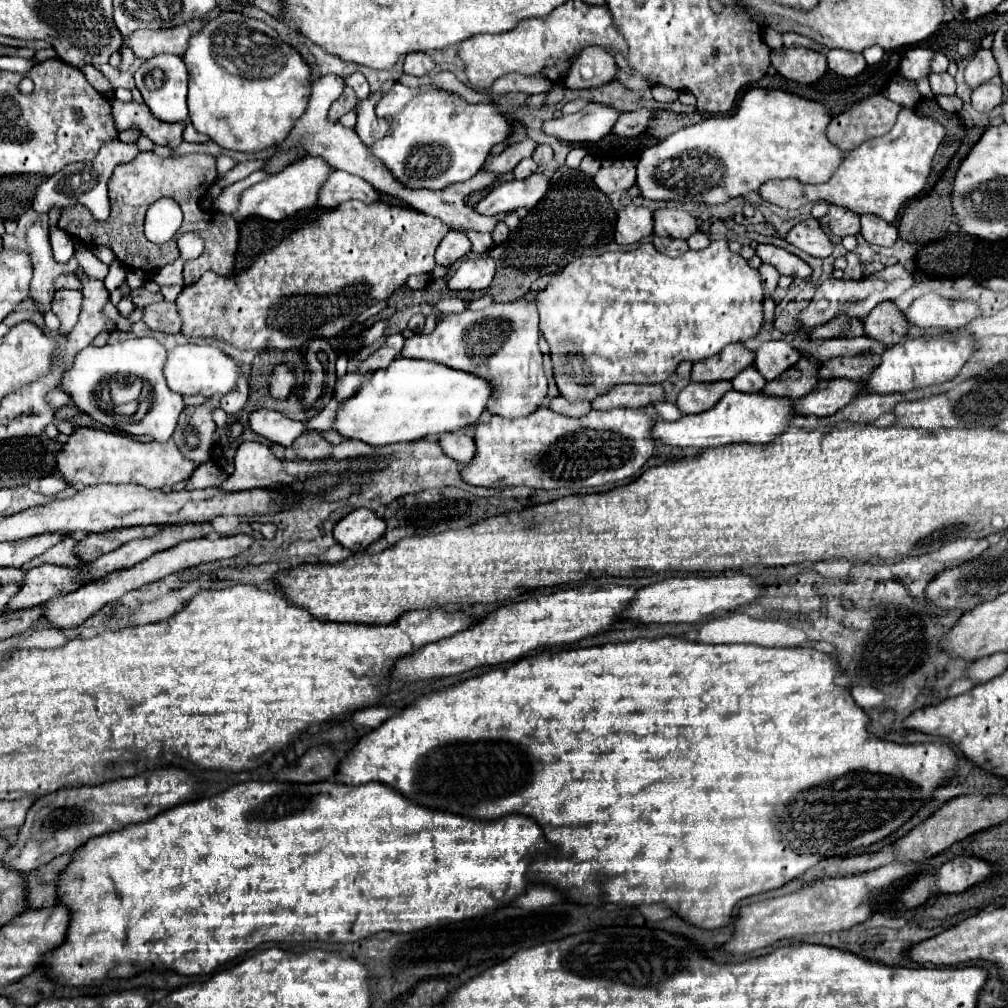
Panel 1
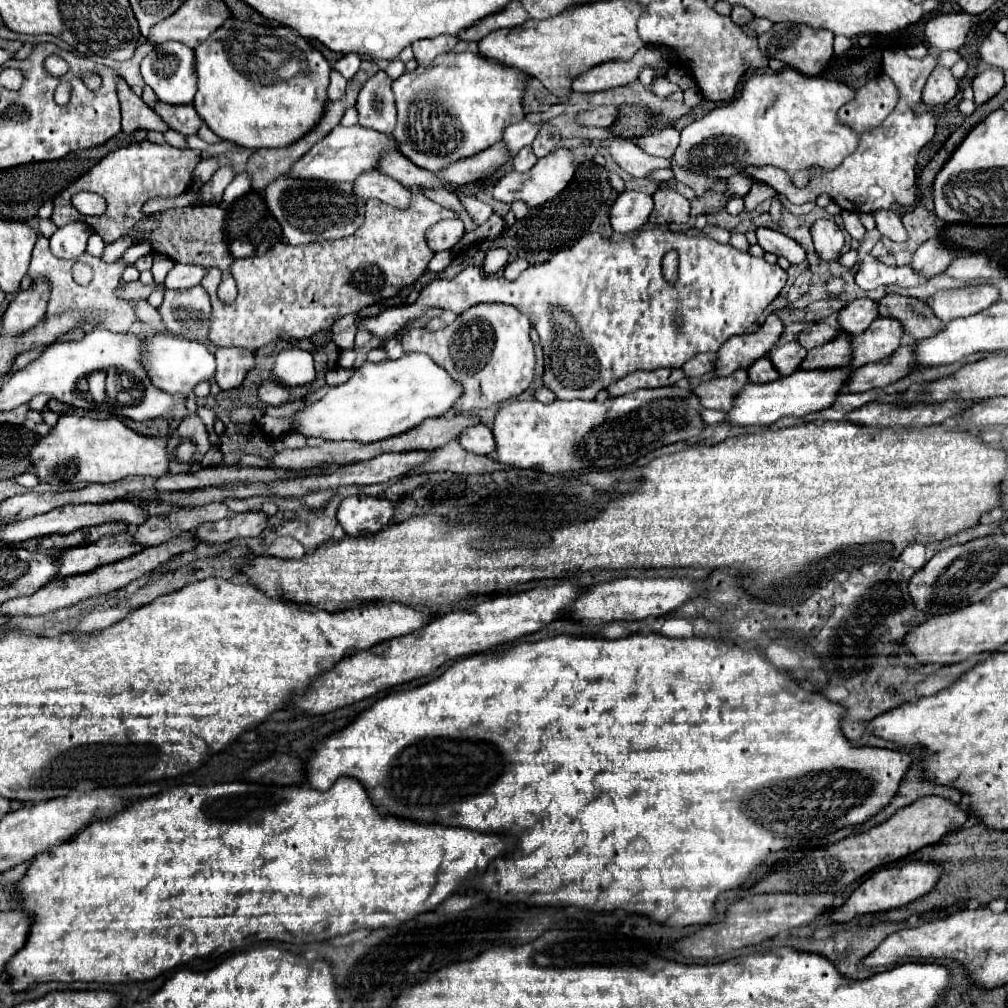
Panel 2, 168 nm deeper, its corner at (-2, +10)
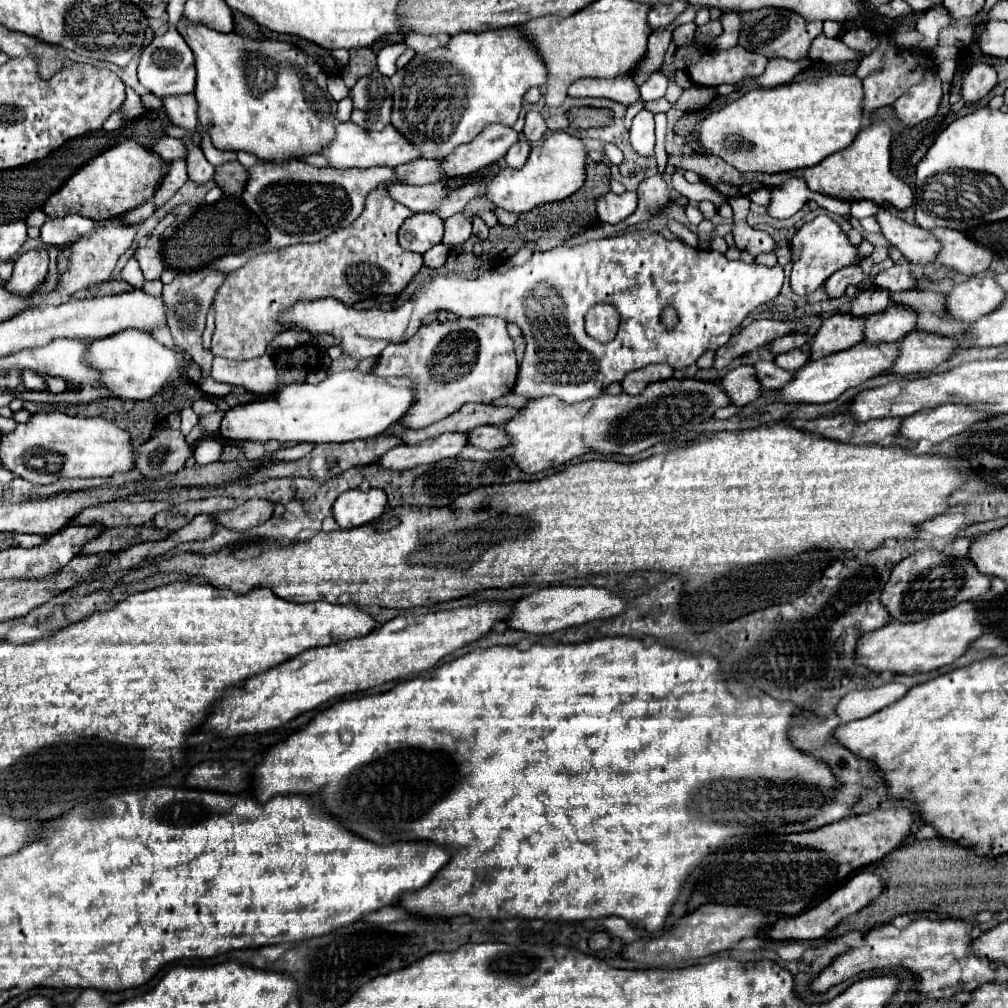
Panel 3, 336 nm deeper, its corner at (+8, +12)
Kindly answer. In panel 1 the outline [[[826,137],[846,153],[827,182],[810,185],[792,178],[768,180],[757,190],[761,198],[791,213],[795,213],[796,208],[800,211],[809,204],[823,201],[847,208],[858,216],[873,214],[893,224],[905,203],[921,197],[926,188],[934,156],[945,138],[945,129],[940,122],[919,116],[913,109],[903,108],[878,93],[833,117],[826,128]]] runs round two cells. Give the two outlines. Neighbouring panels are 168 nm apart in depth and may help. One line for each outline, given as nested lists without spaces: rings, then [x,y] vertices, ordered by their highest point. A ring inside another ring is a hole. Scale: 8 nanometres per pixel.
[[[881,93],[872,95],[833,117],[826,128],[826,137],[845,153],[852,151],[864,141],[890,131],[902,107]]]
[[[902,107],[894,127],[883,136],[870,138],[846,152],[839,168],[827,182],[810,185],[792,178],[768,180],[757,192],[765,201],[791,213],[795,213],[796,208],[800,211],[809,204],[823,201],[847,208],[858,216],[873,214],[893,224],[908,200],[921,197],[932,172],[934,156],[944,138],[945,129],[940,122]]]

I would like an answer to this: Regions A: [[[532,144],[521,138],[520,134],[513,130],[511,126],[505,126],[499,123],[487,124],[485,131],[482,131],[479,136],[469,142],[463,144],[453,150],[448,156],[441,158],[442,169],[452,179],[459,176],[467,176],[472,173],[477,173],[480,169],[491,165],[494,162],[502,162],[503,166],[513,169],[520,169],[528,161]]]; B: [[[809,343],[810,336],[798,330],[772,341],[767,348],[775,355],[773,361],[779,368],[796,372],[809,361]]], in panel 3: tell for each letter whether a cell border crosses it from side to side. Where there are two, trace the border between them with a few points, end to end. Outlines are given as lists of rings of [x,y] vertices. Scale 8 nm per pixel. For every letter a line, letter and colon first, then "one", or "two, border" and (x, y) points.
A: two, border (520, 136), (507, 150), (502, 161)
B: two, border (808, 345), (783, 351), (775, 355)

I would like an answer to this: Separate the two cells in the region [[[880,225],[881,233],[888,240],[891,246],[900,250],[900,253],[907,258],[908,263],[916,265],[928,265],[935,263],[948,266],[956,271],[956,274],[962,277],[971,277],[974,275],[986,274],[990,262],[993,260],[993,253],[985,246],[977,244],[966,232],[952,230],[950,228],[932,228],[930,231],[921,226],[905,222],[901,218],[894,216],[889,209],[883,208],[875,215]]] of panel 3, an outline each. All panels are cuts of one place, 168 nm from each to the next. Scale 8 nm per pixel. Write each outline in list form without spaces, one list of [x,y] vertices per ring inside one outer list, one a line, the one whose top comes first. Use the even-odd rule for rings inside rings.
[[[883,207],[877,212],[875,218],[884,238],[891,246],[900,250],[900,253],[907,258],[908,263],[916,265],[933,263],[935,256],[940,252],[941,244],[929,230],[905,222]]]
[[[932,228],[930,231],[940,241],[941,249],[933,263],[948,266],[962,277],[986,274],[993,253],[985,246],[977,244],[966,232],[950,228]]]

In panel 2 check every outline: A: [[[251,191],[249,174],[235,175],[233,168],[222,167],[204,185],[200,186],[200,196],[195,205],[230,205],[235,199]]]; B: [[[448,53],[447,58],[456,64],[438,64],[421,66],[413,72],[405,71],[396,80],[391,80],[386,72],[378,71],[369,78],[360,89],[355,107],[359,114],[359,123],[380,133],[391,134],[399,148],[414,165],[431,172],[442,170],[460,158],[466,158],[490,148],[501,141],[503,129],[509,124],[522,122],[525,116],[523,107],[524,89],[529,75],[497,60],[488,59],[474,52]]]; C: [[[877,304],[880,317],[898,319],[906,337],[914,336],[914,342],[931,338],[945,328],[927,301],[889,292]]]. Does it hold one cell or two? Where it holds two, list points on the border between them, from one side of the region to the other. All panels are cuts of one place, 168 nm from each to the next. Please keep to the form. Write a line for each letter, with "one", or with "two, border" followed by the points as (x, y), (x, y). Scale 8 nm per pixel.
A: two, border (235, 175), (222, 192), (221, 200), (223, 203)
B: two, border (393, 81), (390, 86), (394, 94), (394, 104), (396, 106), (396, 123), (391, 133)
C: one

